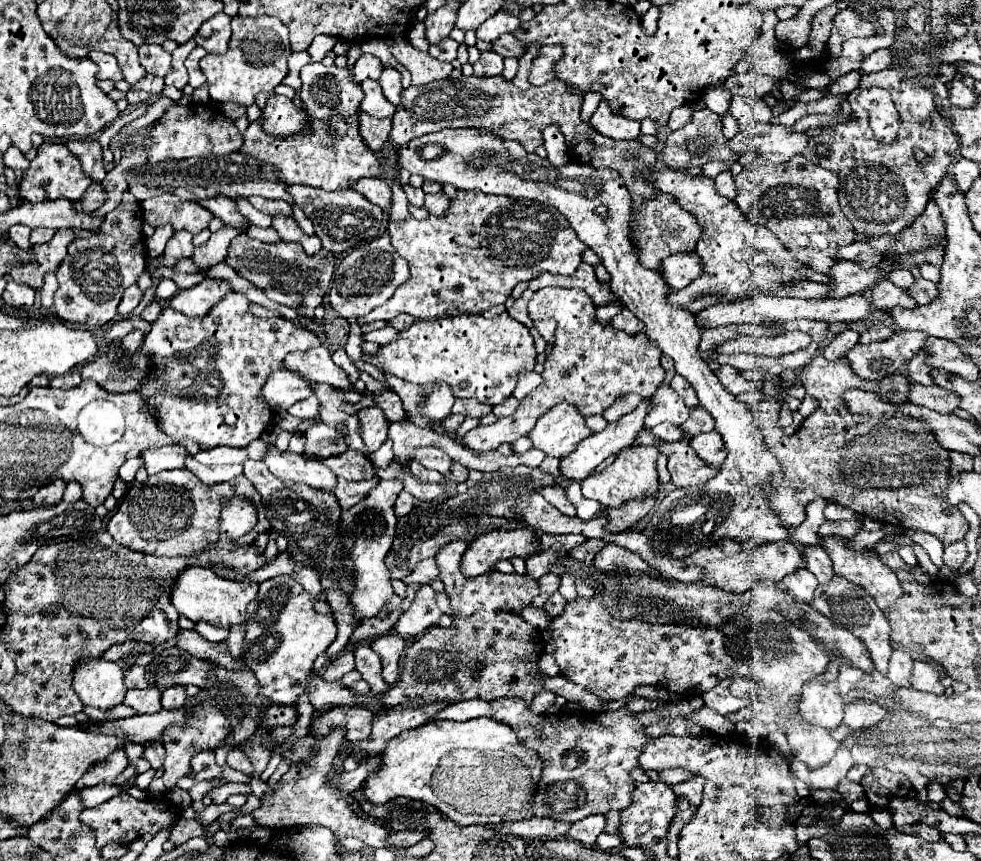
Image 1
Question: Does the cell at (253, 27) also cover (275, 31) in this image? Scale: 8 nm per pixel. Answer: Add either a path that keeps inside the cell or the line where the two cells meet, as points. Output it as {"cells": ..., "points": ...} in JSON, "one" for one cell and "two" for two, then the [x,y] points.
{"cells":"one","points":[[264,30]]}

